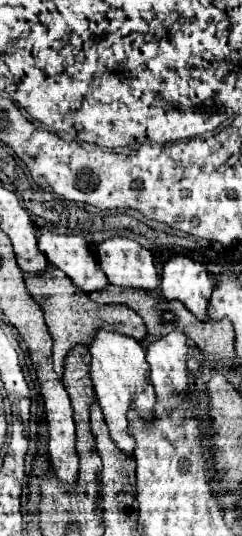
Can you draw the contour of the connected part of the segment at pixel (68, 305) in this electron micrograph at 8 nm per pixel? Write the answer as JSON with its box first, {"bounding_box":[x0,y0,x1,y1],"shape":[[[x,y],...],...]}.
{"bounding_box":[26,265,146,379],"shape":[[[48,265],[48,273],[44,277],[32,277],[26,275],[26,289],[32,295],[32,299],[40,305],[40,309],[44,311],[46,317],[46,325],[48,331],[54,339],[54,371],[58,375],[58,379],[62,379],[64,373],[64,359],[70,353],[70,349],[74,345],[90,345],[96,331],[98,329],[110,329],[110,331],[118,331],[122,335],[134,337],[136,341],[144,341],[146,339],[146,325],[142,321],[142,317],[138,317],[138,313],[130,311],[124,305],[98,305],[94,301],[90,301],[90,297],[86,293],[82,293],[60,269],[56,269],[54,265]]]}

